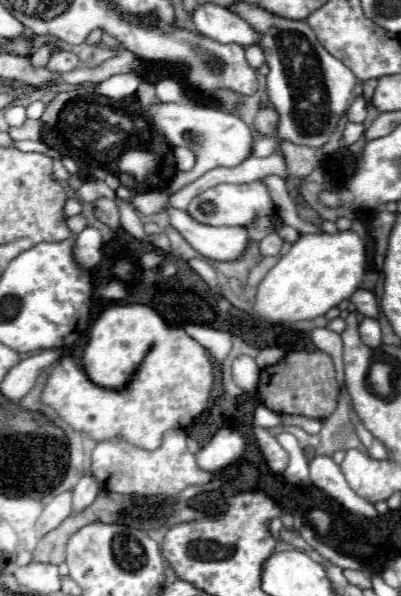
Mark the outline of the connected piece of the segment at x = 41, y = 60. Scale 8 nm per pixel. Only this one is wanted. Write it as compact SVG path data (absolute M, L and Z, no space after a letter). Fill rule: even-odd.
M46 46L38 48L36 52L32 52L28 56L28 60L30 60L32 68L46 68L46 64L48 64L48 48Z

